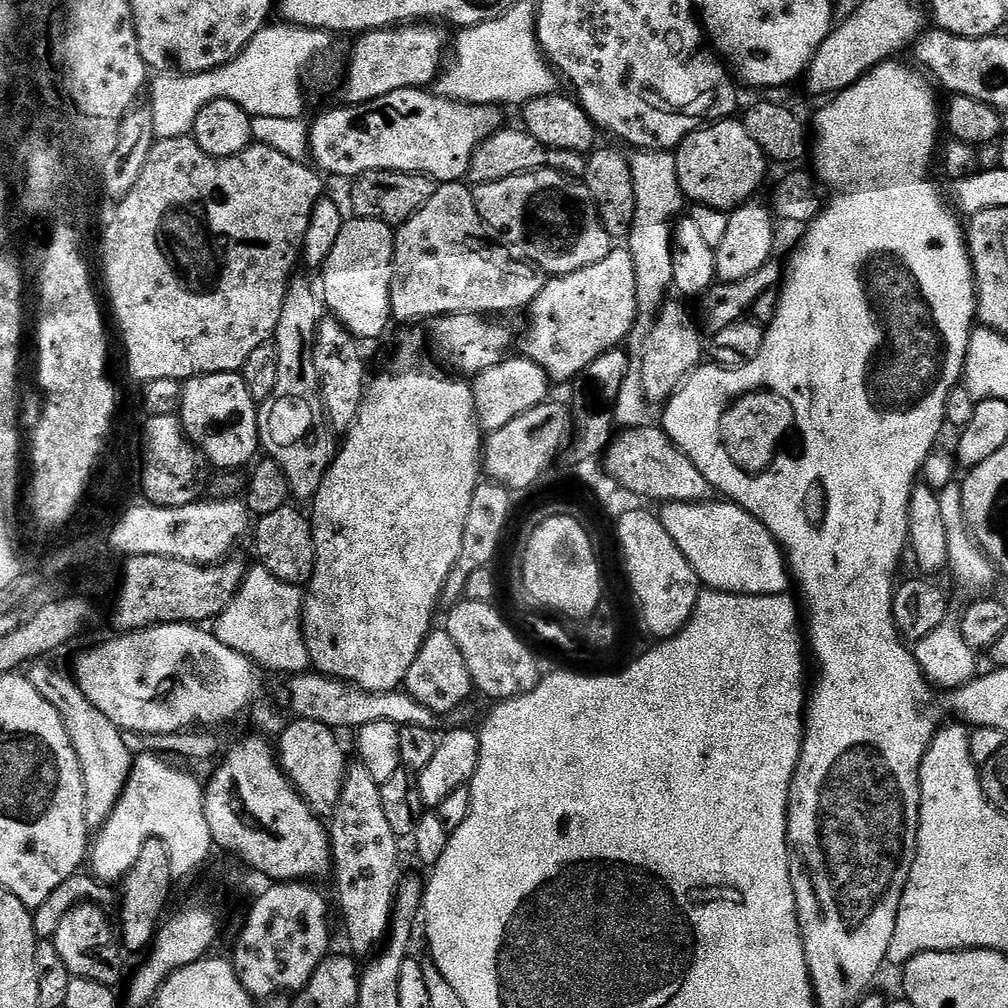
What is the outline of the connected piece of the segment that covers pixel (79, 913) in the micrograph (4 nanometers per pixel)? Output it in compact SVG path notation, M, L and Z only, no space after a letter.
M96 902L78 904L66 914L60 922L56 933L50 938L53 946L58 950L58 958L66 962L66 970L78 978L90 978L92 982L102 982L103 984L119 985L120 975L124 972L124 960L120 957L122 953L121 941L118 939L117 929L114 927L114 920L107 916L100 909L101 905Z

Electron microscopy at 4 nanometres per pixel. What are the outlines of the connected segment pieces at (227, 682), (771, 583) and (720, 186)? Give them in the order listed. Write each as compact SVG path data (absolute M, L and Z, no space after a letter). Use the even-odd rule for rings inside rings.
M153 624L150 628L141 628L139 632L125 632L116 634L113 640L108 640L105 644L100 644L97 648L88 648L76 660L76 672L74 671L74 679L77 686L82 690L82 694L91 702L101 714L105 716L110 723L113 724L121 733L141 732L145 738L151 738L154 735L174 735L176 733L186 732L195 729L197 726L208 726L211 720L224 720L227 716L236 716L239 712L247 713L253 707L256 699L256 691L260 688L260 676L262 672L252 660L246 658L242 654L238 654L234 650L230 650L230 646L226 646L216 637L215 631L209 630L207 627L198 624Z
M716 498L698 504L668 502L661 508L664 509L659 509L658 515L662 526L666 526L666 534L670 534L678 550L686 554L686 562L690 562L705 589L733 592L739 596L783 596L789 591L790 573L783 548L770 534L770 530L766 530L766 526L762 526L762 522L758 522L758 518L750 515L745 508L731 502L721 502Z
M739 119L718 120L685 136L675 149L678 182L692 204L735 210L749 203L764 180L764 151L750 138Z

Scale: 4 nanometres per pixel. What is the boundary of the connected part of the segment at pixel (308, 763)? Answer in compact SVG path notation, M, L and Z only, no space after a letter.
M296 718L278 737L280 767L284 769L285 776L291 780L292 787L321 818L331 817L344 785L346 759L344 760L344 748L336 736L339 735L333 729L322 726L322 722Z

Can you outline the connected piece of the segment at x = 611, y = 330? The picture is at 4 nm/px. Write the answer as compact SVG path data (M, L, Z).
M613 247L602 262L574 274L551 277L526 315L528 337L523 355L542 366L549 381L573 380L598 354L621 347L636 324L636 279L627 247Z

